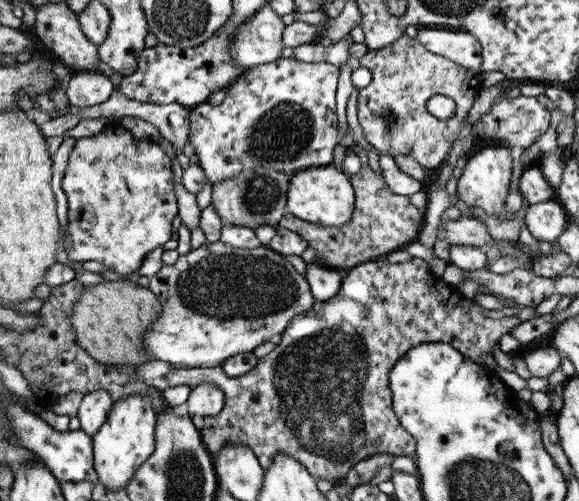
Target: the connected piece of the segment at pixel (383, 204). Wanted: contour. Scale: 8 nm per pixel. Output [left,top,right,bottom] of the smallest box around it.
[278,163,424,271]

